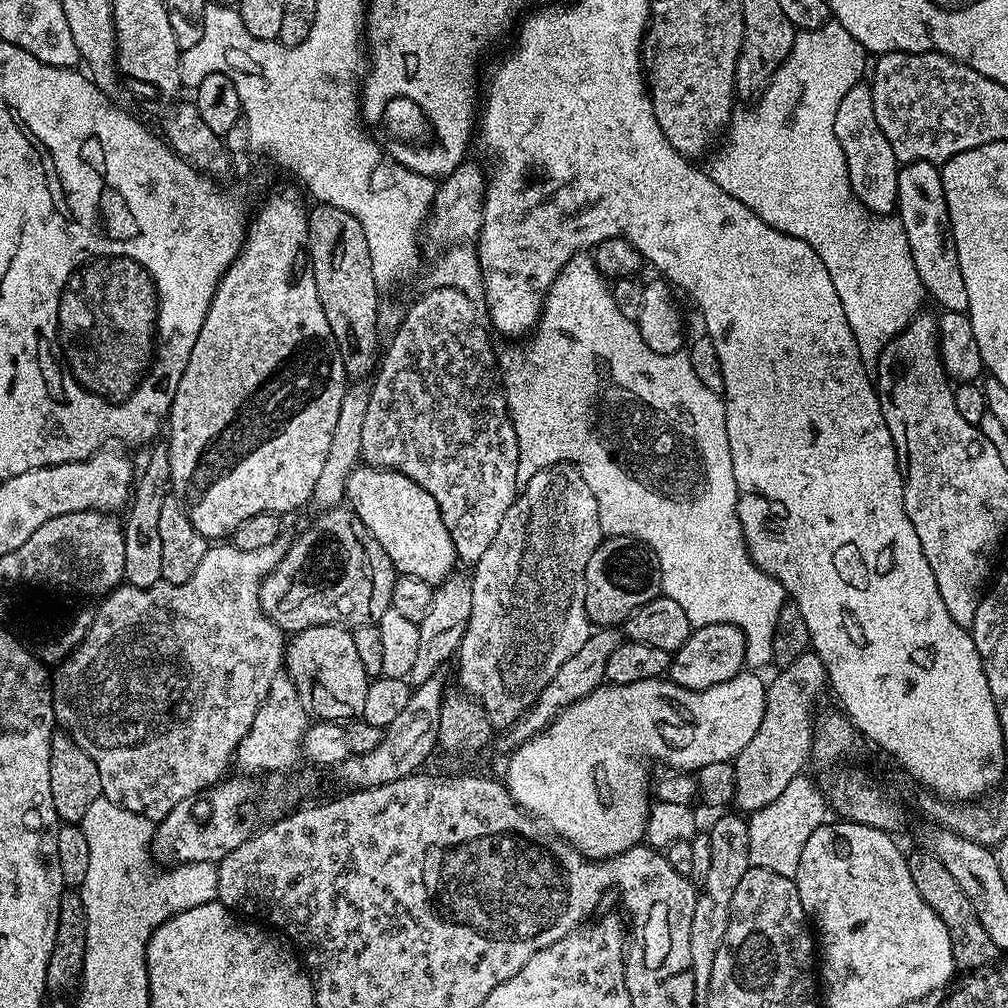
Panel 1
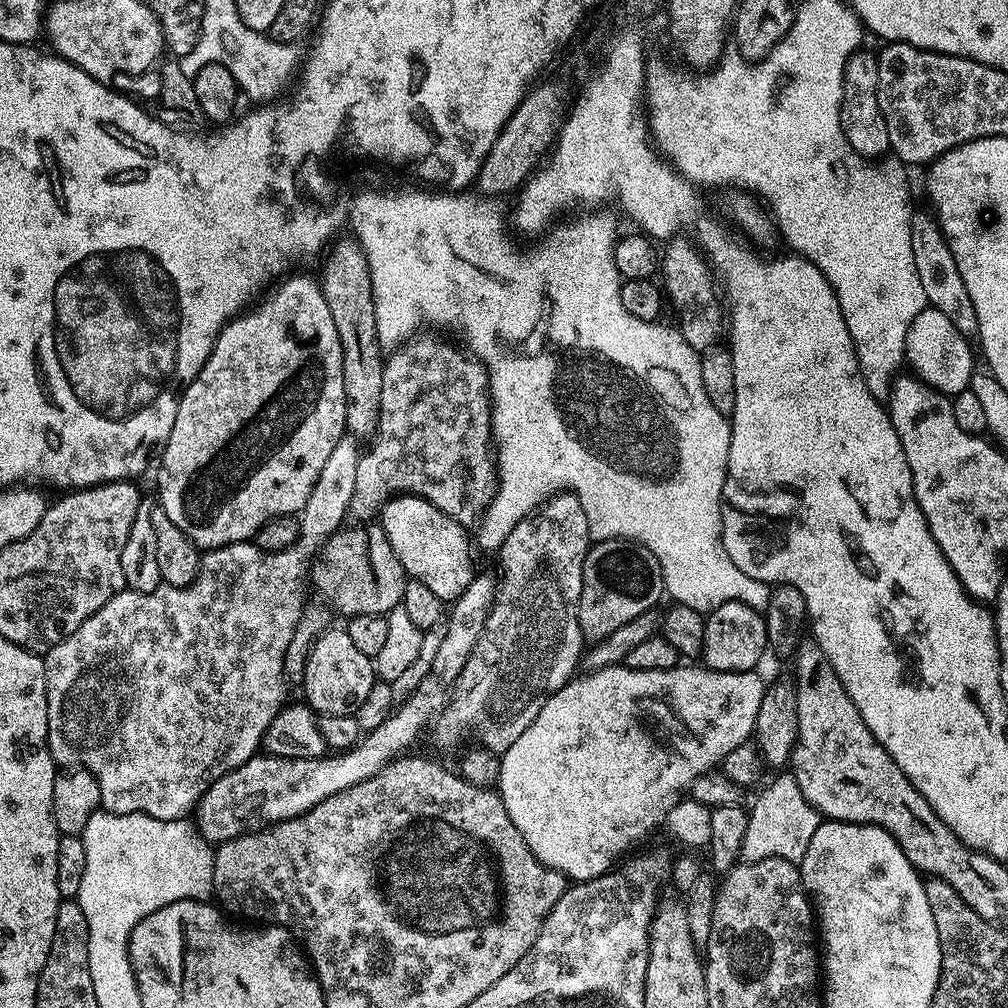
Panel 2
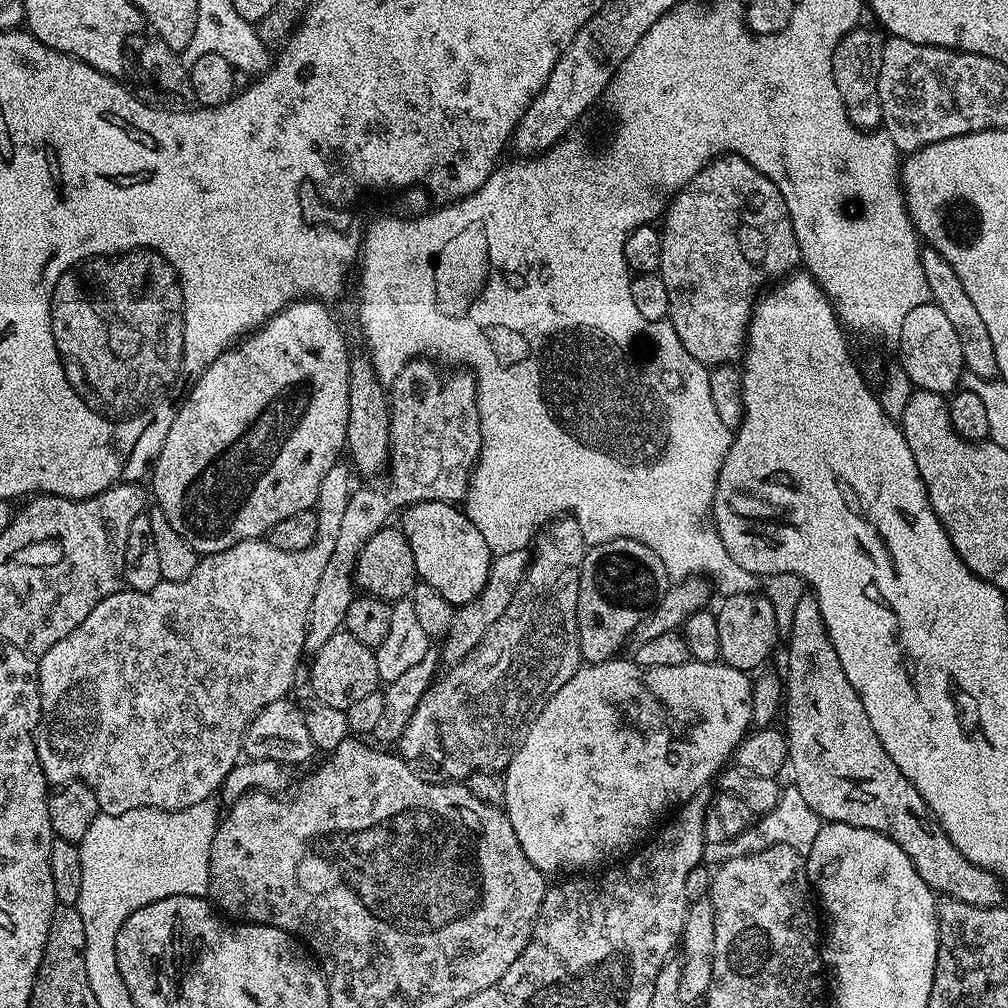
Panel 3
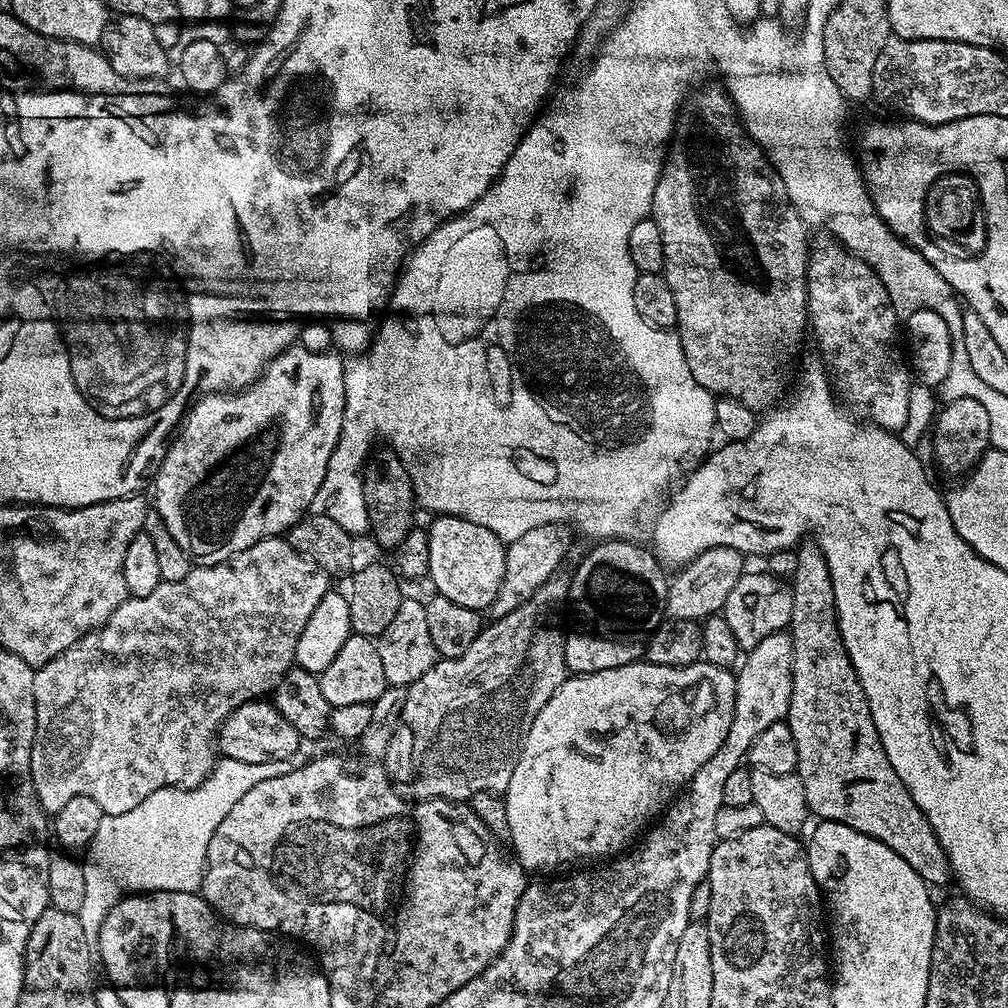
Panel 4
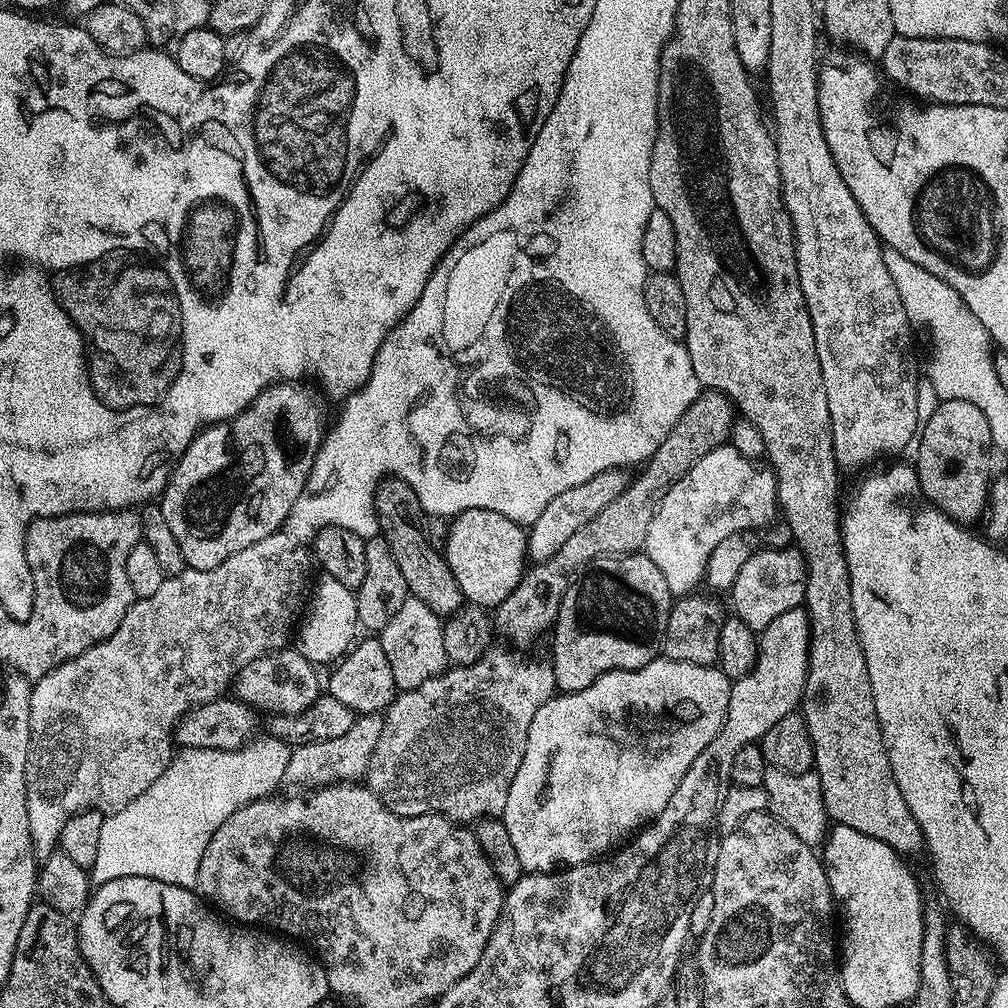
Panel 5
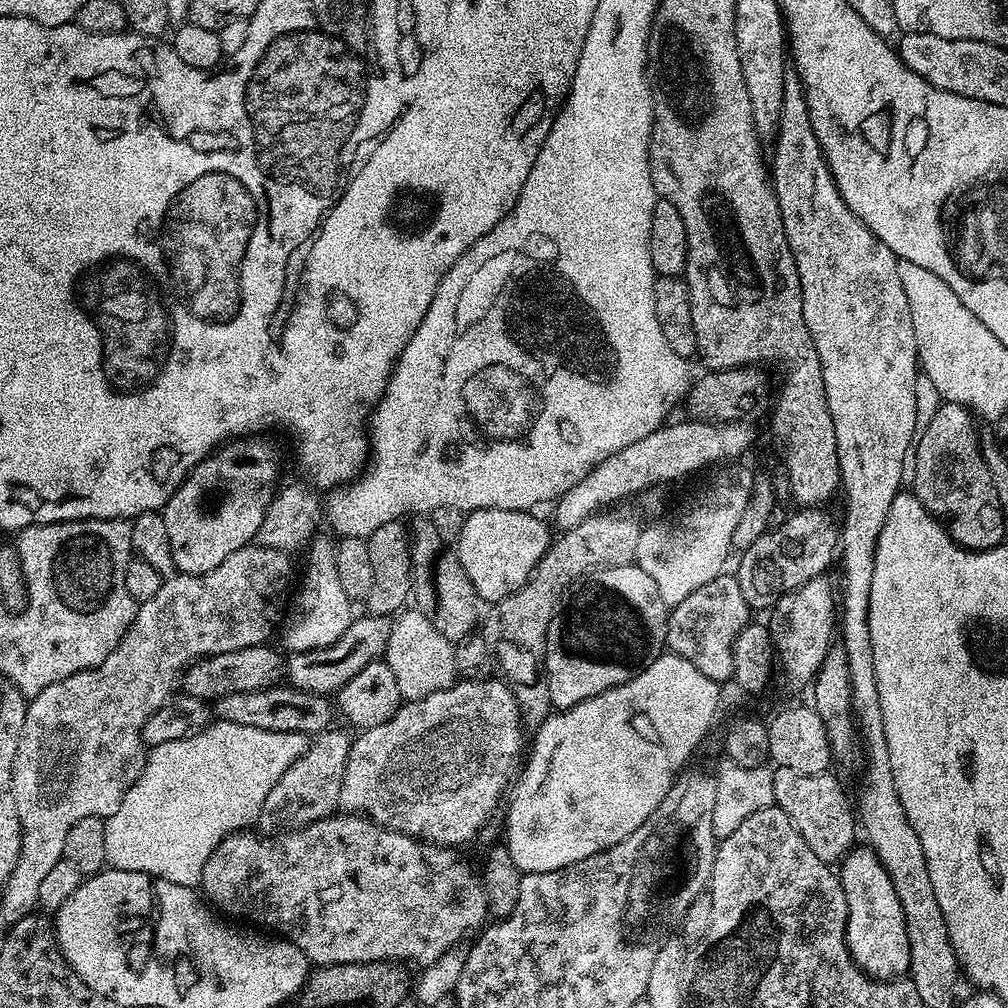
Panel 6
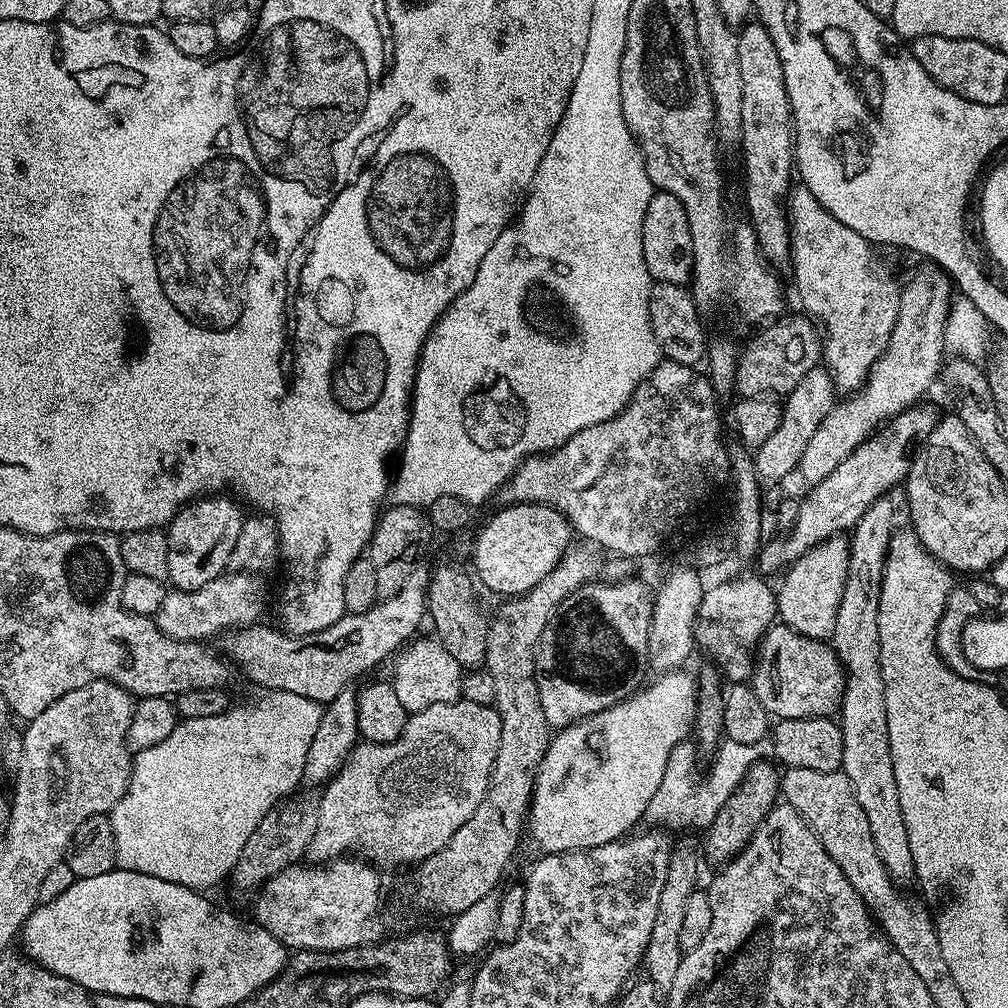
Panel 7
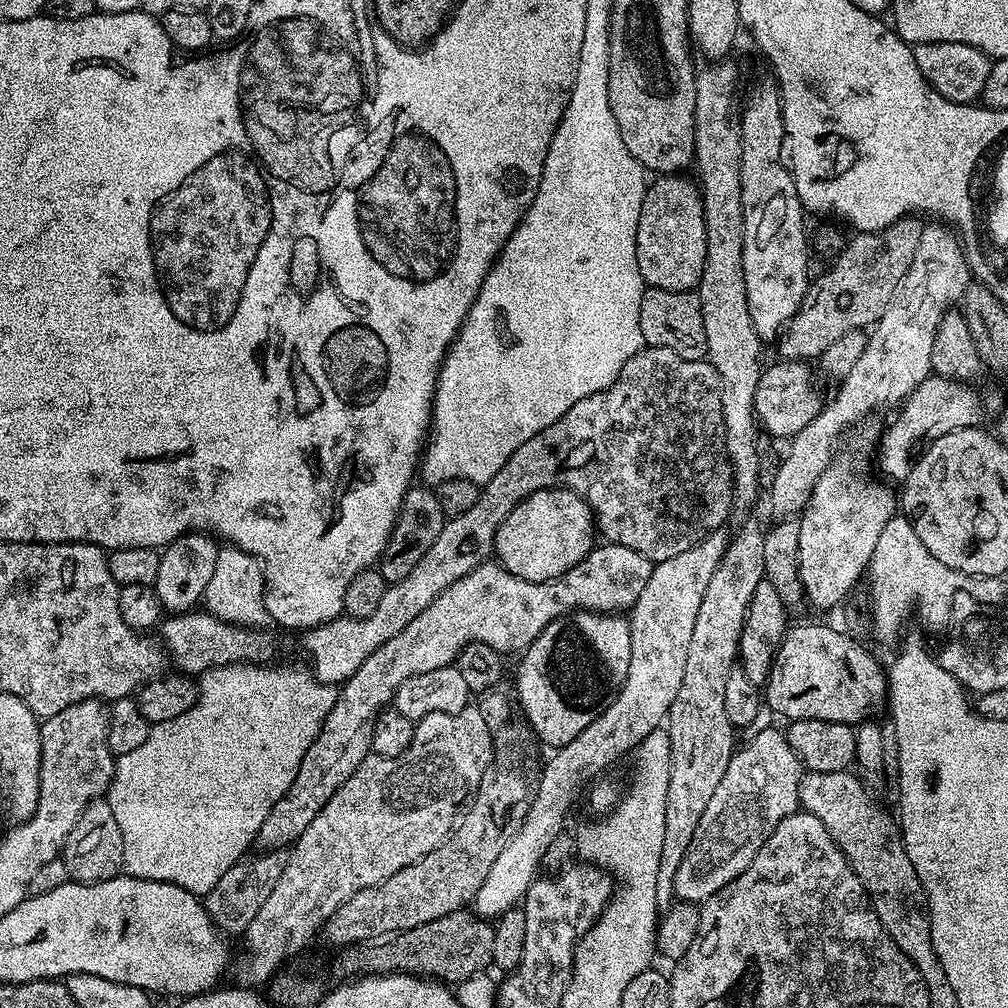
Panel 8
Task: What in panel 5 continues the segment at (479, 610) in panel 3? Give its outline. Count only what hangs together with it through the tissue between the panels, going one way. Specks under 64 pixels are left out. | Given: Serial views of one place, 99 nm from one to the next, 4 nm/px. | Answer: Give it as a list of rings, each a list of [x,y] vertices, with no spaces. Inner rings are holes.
[[[607,468],[602,470],[602,474],[594,474],[590,482],[582,482],[582,486],[574,486],[558,494],[558,498],[554,498],[554,502],[550,502],[550,506],[546,506],[546,510],[542,510],[542,514],[538,514],[536,521],[527,529],[528,560],[541,562],[554,558],[554,554],[558,554],[566,538],[578,534],[578,530],[586,526],[586,522],[590,522],[599,512],[606,510],[606,506],[610,506],[610,502],[614,502],[614,498],[618,498],[618,494],[624,492],[630,480],[623,475],[625,473],[619,468]]]

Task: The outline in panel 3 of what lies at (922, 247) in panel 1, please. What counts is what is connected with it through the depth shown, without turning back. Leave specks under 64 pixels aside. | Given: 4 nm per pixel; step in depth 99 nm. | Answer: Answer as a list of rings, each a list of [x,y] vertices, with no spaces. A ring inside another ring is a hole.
[[[931,246],[921,251],[920,261],[926,274],[931,302],[946,312],[951,325],[954,326],[955,333],[958,334],[959,343],[962,346],[964,368],[971,375],[983,380],[997,379],[1000,371],[998,358],[994,354],[994,342],[990,342],[990,330],[986,330],[986,322],[982,322],[978,310],[974,307],[974,301],[970,298],[970,294],[966,294],[966,286],[962,286],[962,278],[954,274],[954,268],[950,266],[950,262],[946,262],[946,258],[942,258],[942,254]]]

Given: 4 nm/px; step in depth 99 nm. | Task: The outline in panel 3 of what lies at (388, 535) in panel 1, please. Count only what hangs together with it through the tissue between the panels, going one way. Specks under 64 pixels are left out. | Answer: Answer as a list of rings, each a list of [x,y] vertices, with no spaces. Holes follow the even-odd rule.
[[[423,500],[403,509],[402,531],[414,554],[417,577],[430,585],[453,606],[470,602],[486,586],[494,553],[486,546],[486,538],[474,526],[468,513],[444,500]]]

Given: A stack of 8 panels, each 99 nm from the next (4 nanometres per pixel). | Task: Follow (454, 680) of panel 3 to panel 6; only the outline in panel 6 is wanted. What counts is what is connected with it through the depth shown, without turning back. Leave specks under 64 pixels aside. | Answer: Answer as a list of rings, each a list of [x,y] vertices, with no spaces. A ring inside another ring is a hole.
[[[457,679],[456,683],[451,684],[446,690],[438,690],[426,698],[418,698],[417,700],[401,703],[399,710],[386,722],[382,722],[382,726],[365,728],[353,739],[352,749],[346,764],[346,774],[342,778],[339,807],[345,813],[363,814],[368,819],[373,820],[375,824],[380,824],[383,828],[391,830],[391,832],[401,832],[407,836],[413,836],[415,840],[422,840],[425,844],[461,846],[460,844],[475,838],[476,831],[491,818],[492,811],[500,804],[500,799],[502,799],[501,804],[505,799],[506,790],[504,794],[504,787],[507,786],[508,779],[510,779],[510,784],[510,781],[517,775],[518,769],[522,764],[522,753],[526,748],[524,732],[526,733],[526,725],[520,714],[520,703],[518,703],[515,694],[512,693],[512,689],[508,687],[503,679]]]

